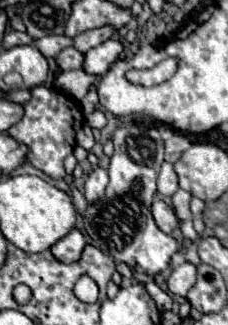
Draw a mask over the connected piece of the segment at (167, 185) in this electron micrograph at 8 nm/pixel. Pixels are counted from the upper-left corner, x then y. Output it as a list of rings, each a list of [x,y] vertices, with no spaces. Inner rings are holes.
[[[165,162],[161,166],[161,172],[159,172],[159,178],[157,178],[157,190],[159,194],[163,196],[173,196],[177,190],[179,190],[179,182],[177,182],[177,174],[173,170],[173,164]]]

